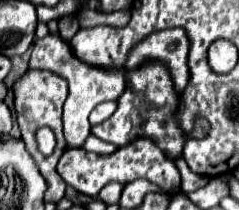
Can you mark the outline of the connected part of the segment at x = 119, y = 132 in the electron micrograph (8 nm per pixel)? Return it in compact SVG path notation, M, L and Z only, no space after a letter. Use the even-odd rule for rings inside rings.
M147 63L147 65L141 65L135 71L127 71L125 93L117 99L117 103L119 103L117 111L107 121L91 127L91 133L95 137L99 137L107 143L113 143L117 147L127 145L130 139L133 139L133 135L149 137L167 153L169 159L175 159L177 155L181 155L183 145L187 141L187 135L179 129L179 123L175 119L179 95L173 89L173 83L169 79L165 65Z

